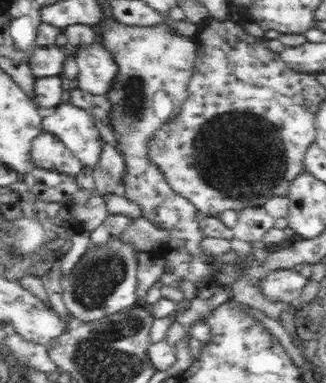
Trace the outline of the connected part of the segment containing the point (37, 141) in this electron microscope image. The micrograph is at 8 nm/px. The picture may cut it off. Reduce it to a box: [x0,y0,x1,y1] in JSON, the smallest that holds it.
[32,132,83,176]

